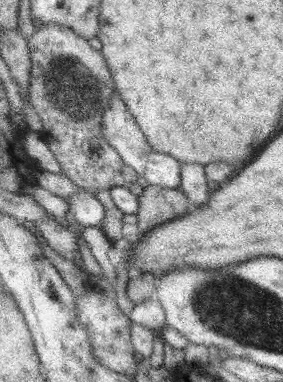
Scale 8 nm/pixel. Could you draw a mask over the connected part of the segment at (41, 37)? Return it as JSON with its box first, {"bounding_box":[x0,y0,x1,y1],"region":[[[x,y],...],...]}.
{"bounding_box":[27,22,137,244],"region":[[[51,22],[36,28],[27,39],[27,48],[31,56],[28,102],[42,123],[38,134],[58,162],[60,174],[102,203],[105,214],[99,228],[114,244],[122,238],[123,212],[114,206],[110,189],[136,183],[137,174],[122,162],[100,131],[103,113],[109,108],[110,94],[115,90],[106,61],[102,53],[92,50],[84,38]]]}

